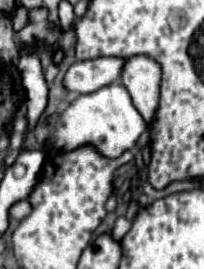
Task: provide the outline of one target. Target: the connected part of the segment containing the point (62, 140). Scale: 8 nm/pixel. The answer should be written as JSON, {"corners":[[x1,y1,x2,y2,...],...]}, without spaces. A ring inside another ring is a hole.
{"corners":[[110,84,92,94,78,96,68,104,66,110,56,116,50,116,46,122,52,128,50,154,76,150,82,144,90,144,106,158,118,158,126,150,132,150,140,134,146,130,142,114,138,114,128,90,122,84]]}

